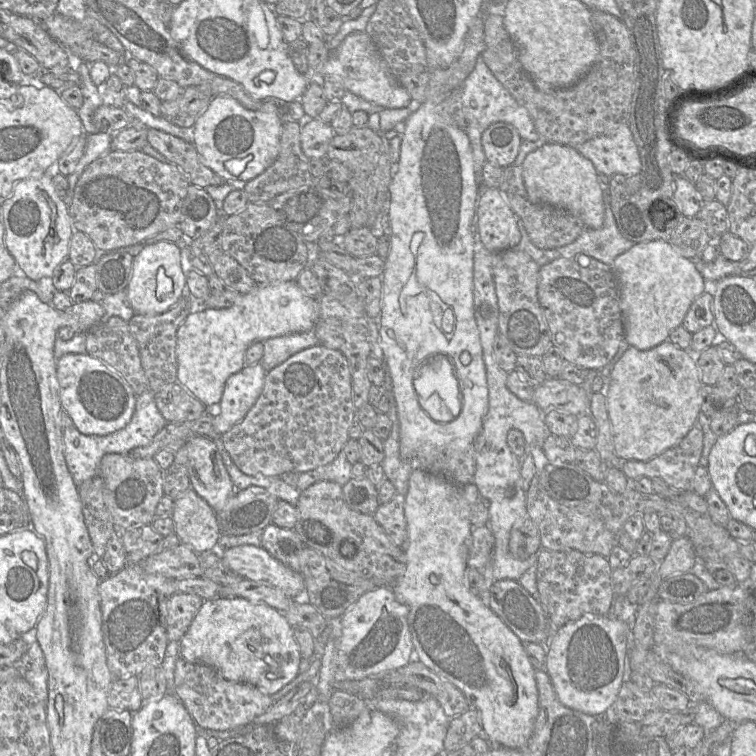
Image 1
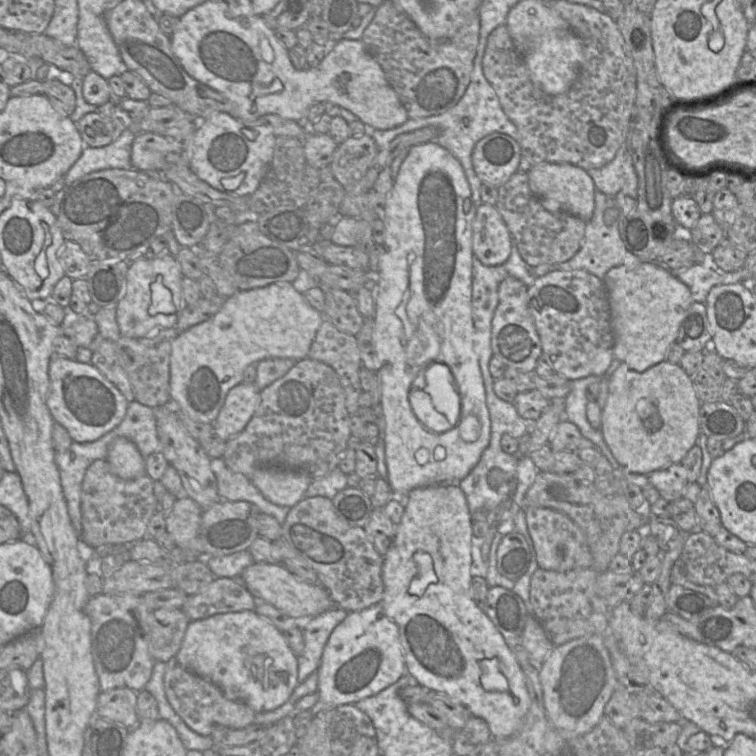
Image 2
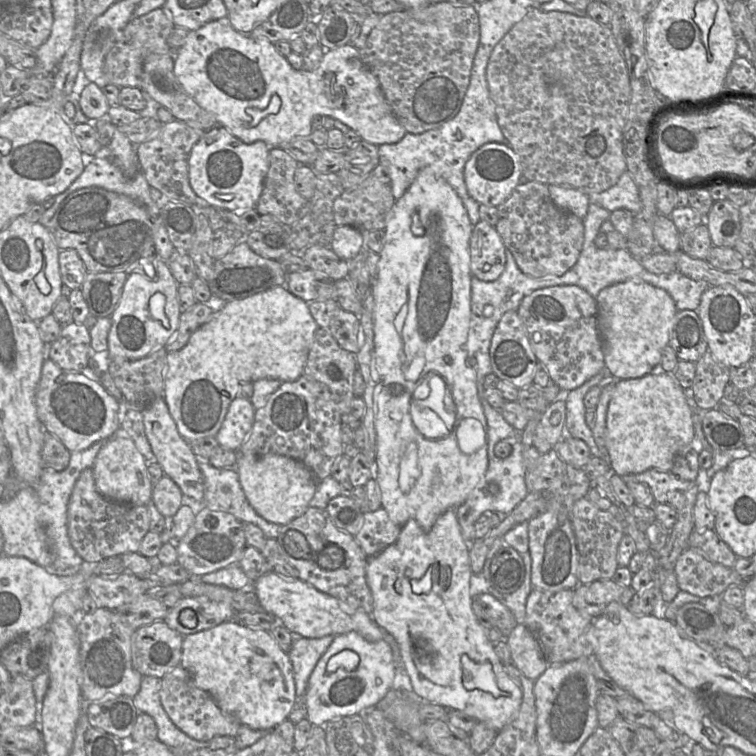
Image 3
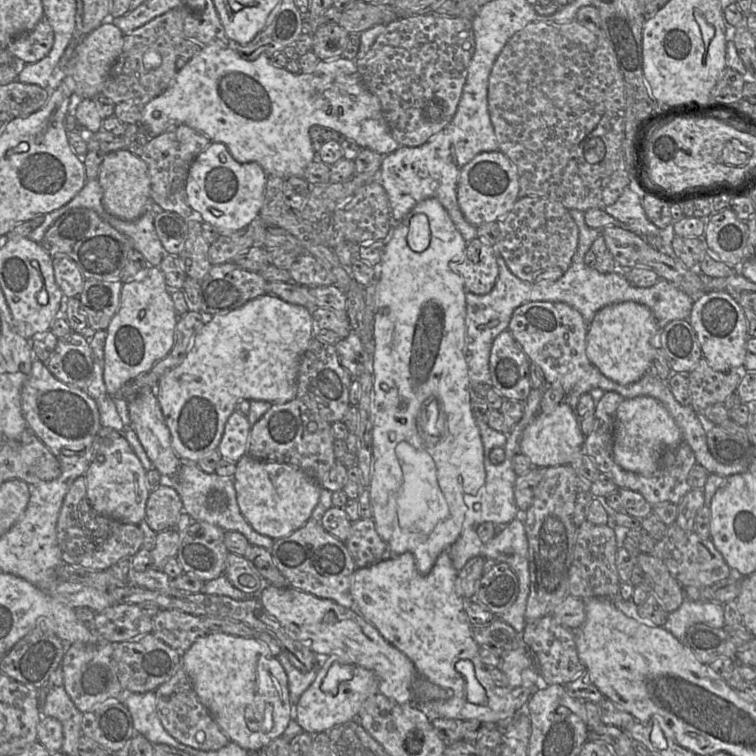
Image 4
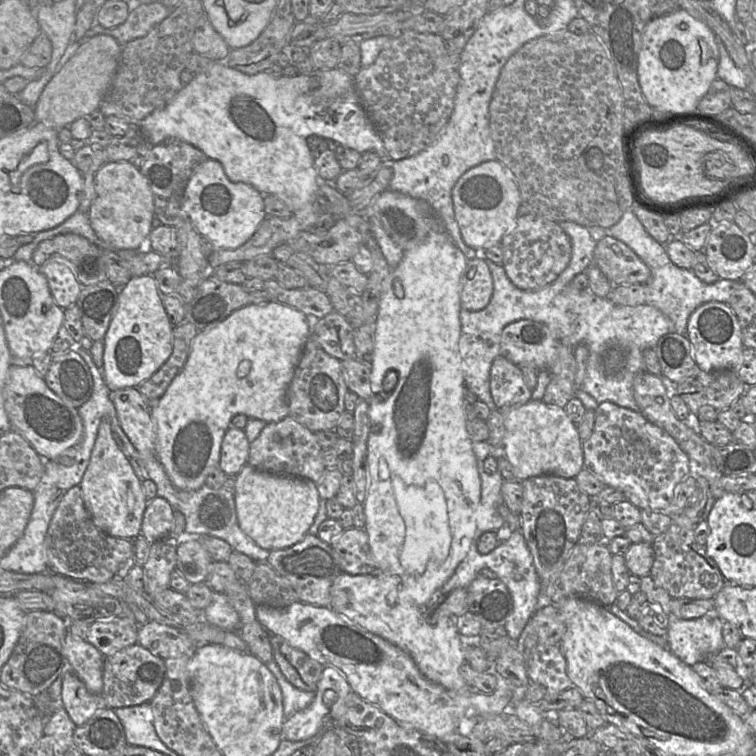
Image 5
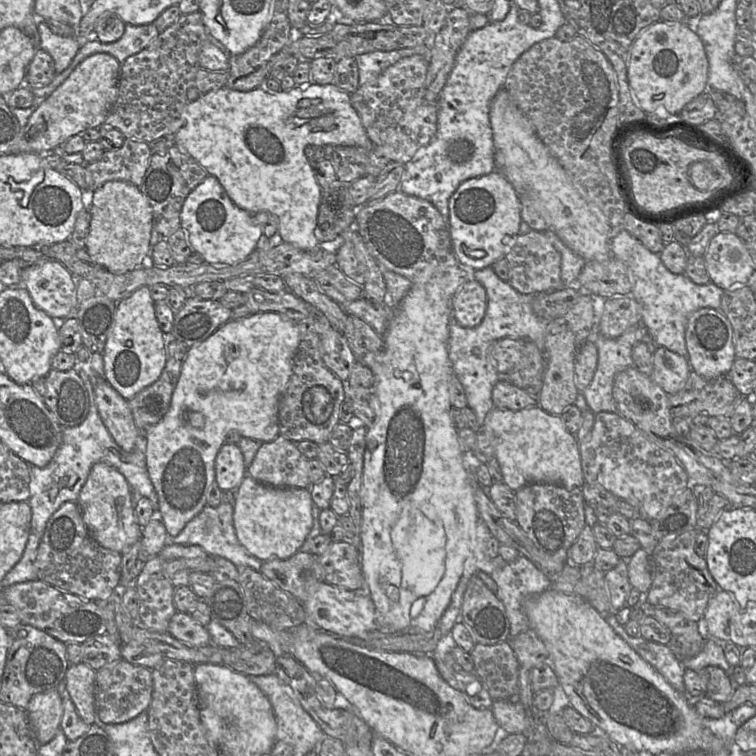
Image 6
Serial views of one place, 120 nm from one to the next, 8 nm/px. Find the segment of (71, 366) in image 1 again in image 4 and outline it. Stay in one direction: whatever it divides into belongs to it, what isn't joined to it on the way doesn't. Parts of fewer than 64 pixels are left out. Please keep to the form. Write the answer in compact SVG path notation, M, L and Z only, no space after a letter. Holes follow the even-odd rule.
M38 359L32 363L31 373L21 391L21 407L28 428L57 457L65 449L84 449L98 436L102 424L96 401L85 390L66 384L52 375L46 364Z

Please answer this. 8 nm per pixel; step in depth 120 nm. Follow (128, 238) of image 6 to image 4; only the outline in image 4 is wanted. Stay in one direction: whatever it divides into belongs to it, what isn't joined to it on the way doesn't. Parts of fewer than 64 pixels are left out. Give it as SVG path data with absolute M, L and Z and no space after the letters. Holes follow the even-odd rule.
M127 149L106 154L97 179L103 190L102 204L108 214L124 221L135 221L150 208L151 182L147 165Z

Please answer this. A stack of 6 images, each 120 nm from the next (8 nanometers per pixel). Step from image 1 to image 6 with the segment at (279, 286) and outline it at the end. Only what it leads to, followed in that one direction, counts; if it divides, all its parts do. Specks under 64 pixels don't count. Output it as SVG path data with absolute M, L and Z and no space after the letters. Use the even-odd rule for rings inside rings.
M257 312L240 319L230 319L205 341L188 349L168 412L160 422L149 428L143 435L148 475L158 497L161 521L170 537L176 537L185 525L207 505L209 489L215 481L215 459L230 431L236 430L242 437L251 438L262 443L270 442L280 435L278 419L279 405L292 372L293 359L297 353L299 343L300 333L297 321L276 312Z

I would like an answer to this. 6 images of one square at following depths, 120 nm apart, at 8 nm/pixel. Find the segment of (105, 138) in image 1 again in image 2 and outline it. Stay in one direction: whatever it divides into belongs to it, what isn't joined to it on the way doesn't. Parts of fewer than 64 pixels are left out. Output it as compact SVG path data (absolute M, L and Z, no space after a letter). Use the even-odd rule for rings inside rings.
M126 129L115 141L100 148L85 147L80 158L66 174L64 186L92 172L106 169L129 169L135 134Z

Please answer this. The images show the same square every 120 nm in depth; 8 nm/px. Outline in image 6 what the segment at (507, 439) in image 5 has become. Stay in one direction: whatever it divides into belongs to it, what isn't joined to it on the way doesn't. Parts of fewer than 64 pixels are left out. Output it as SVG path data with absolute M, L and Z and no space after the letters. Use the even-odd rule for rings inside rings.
M538 405L522 410L493 408L487 413L484 424L492 430L496 438L494 456L501 468L502 481L512 491L532 483L554 483L568 489L581 488L584 484L579 443L576 435L567 430L560 415L549 414Z

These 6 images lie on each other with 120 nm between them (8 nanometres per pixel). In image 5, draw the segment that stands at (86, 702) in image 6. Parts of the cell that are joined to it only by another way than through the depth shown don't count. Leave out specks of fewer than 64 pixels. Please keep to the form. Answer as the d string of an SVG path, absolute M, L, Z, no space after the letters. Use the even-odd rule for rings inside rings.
M67 626L63 653L70 669L93 694L102 694L105 657L89 642L75 638Z

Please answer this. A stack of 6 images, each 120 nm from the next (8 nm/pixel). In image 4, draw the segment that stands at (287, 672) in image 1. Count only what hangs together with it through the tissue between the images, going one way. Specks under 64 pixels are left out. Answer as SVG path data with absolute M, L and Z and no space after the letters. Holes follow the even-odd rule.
M208 633L181 653L181 660L199 701L229 741L252 752L283 735L292 719L288 678L264 642L255 637Z

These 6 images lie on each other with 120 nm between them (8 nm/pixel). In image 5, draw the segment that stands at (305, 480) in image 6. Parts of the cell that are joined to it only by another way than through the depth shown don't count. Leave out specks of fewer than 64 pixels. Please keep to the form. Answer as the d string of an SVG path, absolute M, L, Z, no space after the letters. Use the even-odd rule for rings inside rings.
M289 415L280 421L265 424L259 436L250 443L248 465L258 470L305 478L315 483L326 471L323 449L315 433Z

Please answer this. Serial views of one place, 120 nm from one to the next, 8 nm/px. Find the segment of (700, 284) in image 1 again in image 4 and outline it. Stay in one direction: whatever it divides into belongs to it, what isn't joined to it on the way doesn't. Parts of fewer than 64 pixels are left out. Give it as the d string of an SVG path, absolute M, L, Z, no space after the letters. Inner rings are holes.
M626 301L601 308L588 326L586 355L605 377L627 385L639 380L651 366L656 349L661 348L660 328L645 305Z

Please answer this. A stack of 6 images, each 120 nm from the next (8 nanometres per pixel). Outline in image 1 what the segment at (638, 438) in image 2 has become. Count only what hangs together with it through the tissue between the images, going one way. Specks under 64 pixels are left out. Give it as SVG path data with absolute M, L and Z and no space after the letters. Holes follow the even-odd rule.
M669 340L649 350L629 346L613 367L606 396L615 452L626 460L646 461L677 445L698 419L702 385L700 371L690 349L676 347Z

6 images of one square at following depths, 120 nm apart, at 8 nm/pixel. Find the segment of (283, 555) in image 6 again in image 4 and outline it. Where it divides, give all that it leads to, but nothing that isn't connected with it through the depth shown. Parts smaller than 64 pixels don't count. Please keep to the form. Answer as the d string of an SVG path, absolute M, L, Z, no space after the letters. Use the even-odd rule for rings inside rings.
M245 454L236 462L233 475L239 509L259 534L273 540L287 537L310 518L320 497L319 483L302 469L273 461L264 461Z

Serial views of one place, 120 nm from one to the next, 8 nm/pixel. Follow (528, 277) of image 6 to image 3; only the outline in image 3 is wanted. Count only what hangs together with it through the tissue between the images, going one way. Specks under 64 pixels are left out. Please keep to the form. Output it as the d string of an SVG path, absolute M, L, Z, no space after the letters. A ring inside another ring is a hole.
M521 180L510 197L498 207L496 230L519 269L533 278L565 274L577 263L584 242L583 220L555 206L547 185L528 180Z

